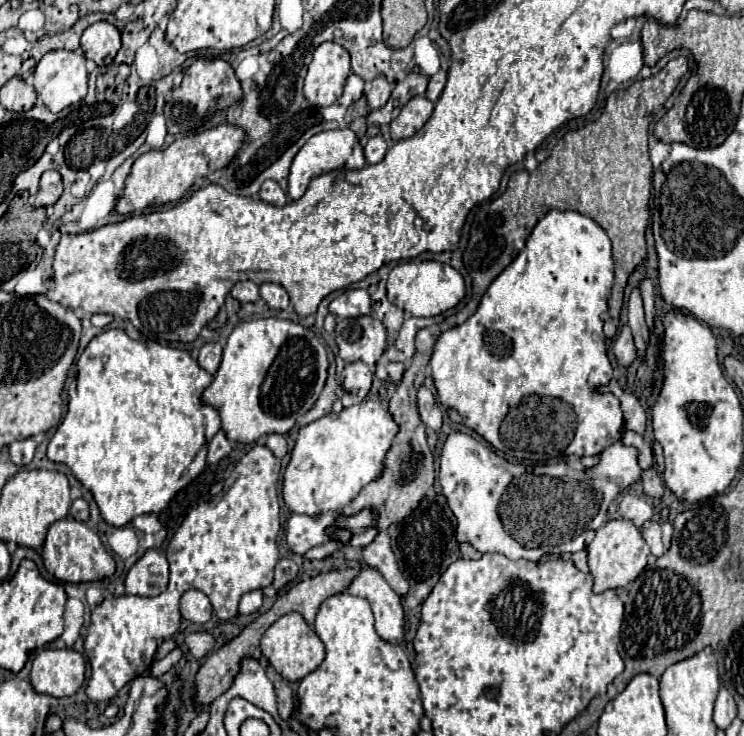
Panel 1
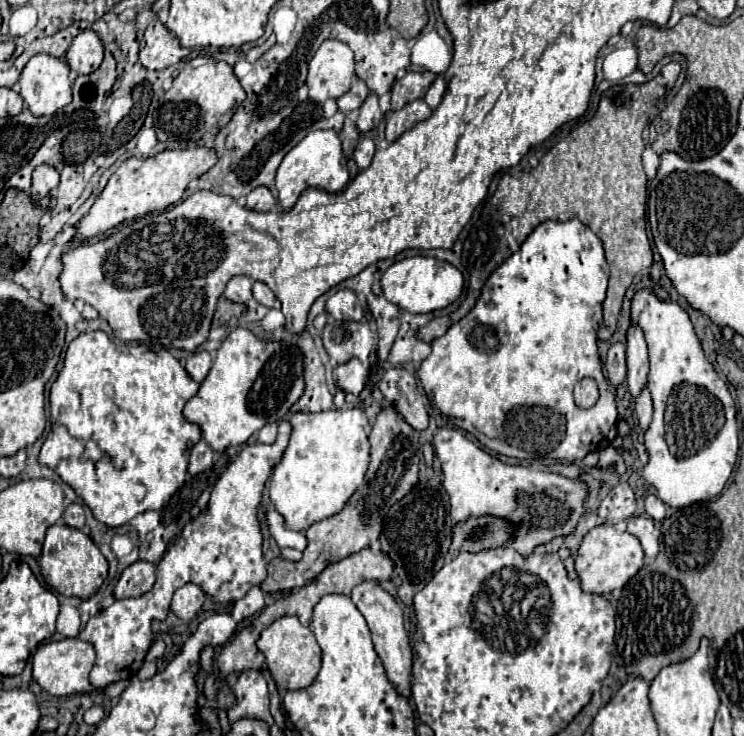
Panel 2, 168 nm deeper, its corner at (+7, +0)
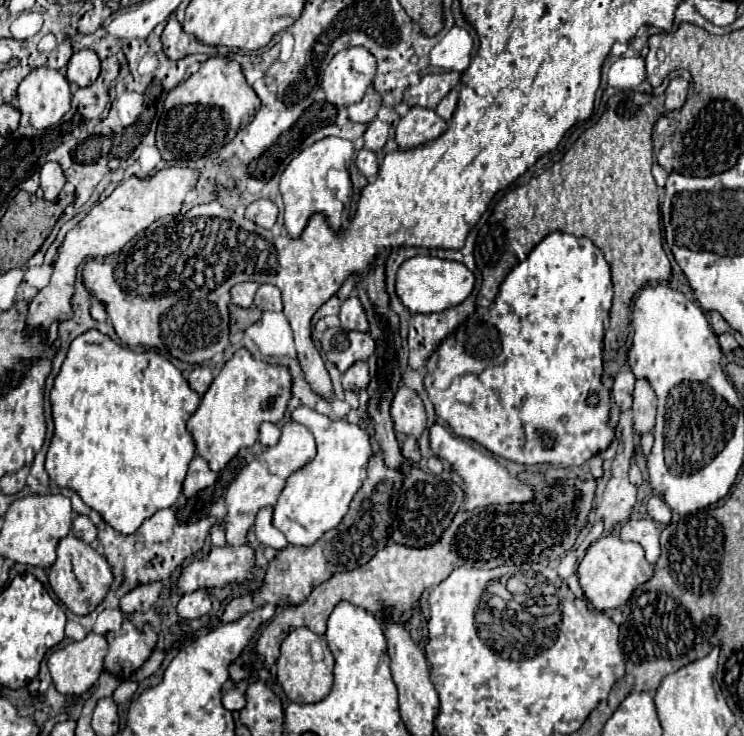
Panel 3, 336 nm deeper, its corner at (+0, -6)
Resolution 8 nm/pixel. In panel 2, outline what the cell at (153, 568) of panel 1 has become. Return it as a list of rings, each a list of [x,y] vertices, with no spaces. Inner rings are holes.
[[[135,561],[129,565],[117,585],[115,585],[115,599],[125,599],[125,597],[139,597],[147,593],[155,583],[155,565],[149,561]]]

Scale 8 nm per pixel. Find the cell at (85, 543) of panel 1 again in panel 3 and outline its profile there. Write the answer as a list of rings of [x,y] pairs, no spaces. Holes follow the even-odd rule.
[[[66,535],[64,539],[60,539],[56,553],[58,553],[58,559],[50,567],[50,575],[48,575],[52,591],[74,615],[92,613],[102,603],[102,599],[106,597],[114,581],[114,575],[110,571],[110,565],[106,563],[106,557],[100,555],[96,549],[92,549],[88,543],[72,535]]]

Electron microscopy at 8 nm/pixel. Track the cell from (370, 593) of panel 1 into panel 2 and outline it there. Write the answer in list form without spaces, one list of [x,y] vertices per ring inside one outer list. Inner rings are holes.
[[[363,581],[363,583],[359,583],[357,587],[353,587],[351,599],[353,599],[353,603],[357,605],[357,609],[361,611],[361,615],[365,617],[365,621],[367,621],[367,625],[369,625],[375,651],[377,651],[377,655],[381,657],[381,661],[383,661],[383,665],[385,665],[387,677],[389,677],[391,683],[401,691],[401,695],[407,697],[407,695],[411,693],[409,681],[411,681],[413,651],[411,651],[409,637],[407,637],[405,627],[403,627],[403,611],[401,611],[401,607],[399,607],[399,603],[395,601],[395,597],[393,597],[391,593],[387,593],[387,591],[385,591],[379,583],[375,583],[375,581]]]

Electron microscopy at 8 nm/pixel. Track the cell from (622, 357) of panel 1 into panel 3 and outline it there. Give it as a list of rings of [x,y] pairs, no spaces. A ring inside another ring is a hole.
[[[622,369],[616,379],[614,379],[614,387],[612,387],[612,397],[616,401],[616,405],[620,407],[620,411],[626,411],[632,407],[632,393],[634,393],[634,375],[630,369]]]

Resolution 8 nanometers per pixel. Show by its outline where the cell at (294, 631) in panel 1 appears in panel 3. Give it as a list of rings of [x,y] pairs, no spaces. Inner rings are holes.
[[[308,627],[294,629],[286,637],[286,641],[284,641],[282,649],[280,649],[280,659],[276,661],[276,667],[278,667],[278,683],[282,685],[286,697],[292,699],[292,701],[296,701],[296,703],[318,703],[332,689],[332,681],[334,681],[334,677],[332,677],[334,657],[330,653],[324,637],[318,637]],[[312,641],[320,641],[322,643],[322,647],[324,647],[324,661],[312,661],[310,651],[308,651],[308,647],[310,647]]]

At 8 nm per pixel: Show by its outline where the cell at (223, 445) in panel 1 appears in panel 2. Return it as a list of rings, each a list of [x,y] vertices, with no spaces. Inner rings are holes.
[[[199,441],[193,449],[191,449],[191,457],[189,457],[189,473],[197,475],[201,471],[211,469],[213,465],[213,449],[207,441]]]

